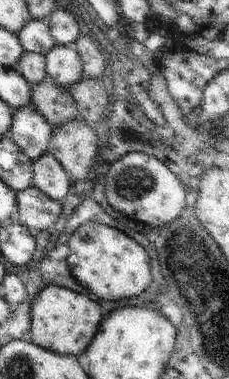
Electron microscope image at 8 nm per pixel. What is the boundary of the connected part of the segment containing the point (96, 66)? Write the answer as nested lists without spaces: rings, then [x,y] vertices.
[[[79,36],[72,46],[75,47],[81,58],[83,66],[82,80],[101,78],[111,59],[108,53],[101,50],[100,46],[93,42],[89,36]]]

